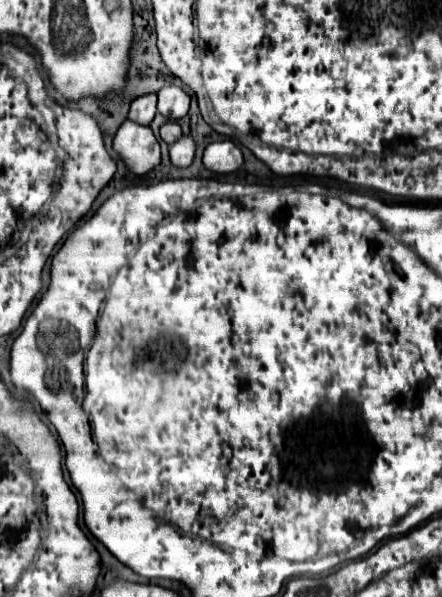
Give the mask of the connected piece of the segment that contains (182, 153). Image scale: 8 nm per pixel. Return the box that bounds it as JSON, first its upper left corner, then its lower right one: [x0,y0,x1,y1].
[169,136,195,168]

